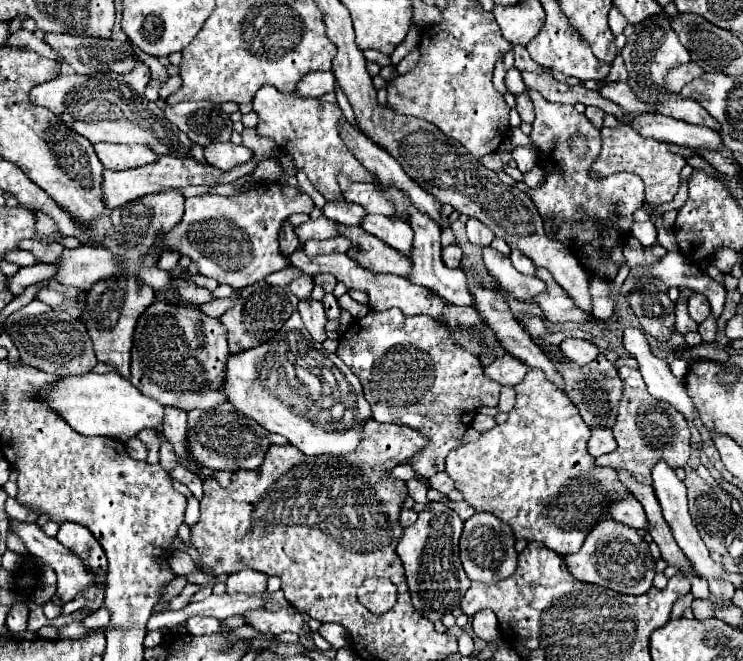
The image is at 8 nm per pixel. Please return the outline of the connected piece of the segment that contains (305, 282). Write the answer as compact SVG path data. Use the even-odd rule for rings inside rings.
M300 274L298 278L294 278L294 280L288 284L288 290L290 290L298 300L308 300L310 294L312 294L312 288L314 288L314 280L312 280L312 276L308 276L308 274Z

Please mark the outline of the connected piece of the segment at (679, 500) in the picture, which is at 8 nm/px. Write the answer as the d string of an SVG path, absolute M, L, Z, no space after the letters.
M658 460L658 462L654 464L654 468L652 468L652 480L654 480L652 488L654 488L654 492L656 492L656 498L658 498L660 506L662 506L664 520L670 524L670 528L672 528L672 532L674 532L674 540L678 542L680 550L682 550L682 552L686 554L686 558L690 560L692 570L698 572L700 578L704 578L704 580L708 580L708 582L710 582L710 580L720 580L720 582L722 582L724 576L726 576L726 568L724 568L720 562L714 562L714 560L710 558L706 544L702 542L702 538L700 538L696 526L692 524L692 518L690 518L690 514L688 514L688 504L686 504L686 486L684 486L684 482L674 474L674 470L672 470L664 460Z

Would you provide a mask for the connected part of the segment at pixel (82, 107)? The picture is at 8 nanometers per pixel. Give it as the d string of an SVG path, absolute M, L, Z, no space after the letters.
M140 64L136 70L128 74L96 74L96 76L80 76L60 74L54 82L44 82L30 92L30 98L38 106L52 108L56 116L60 116L68 128L76 130L92 144L96 142L114 142L114 144L144 144L154 150L154 154L172 154L176 158L190 158L192 142L190 138L176 128L164 112L156 106L156 102L148 102L144 98L144 86L148 84L148 66Z

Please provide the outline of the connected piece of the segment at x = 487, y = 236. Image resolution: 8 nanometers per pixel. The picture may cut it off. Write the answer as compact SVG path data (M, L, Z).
M470 218L466 222L466 230L468 230L468 240L476 246L488 246L494 240L494 232L484 226L478 218Z

